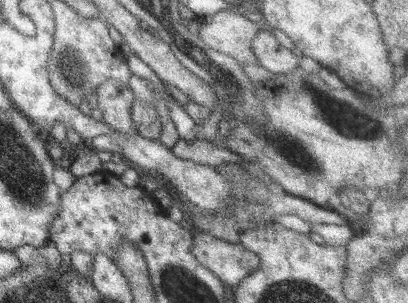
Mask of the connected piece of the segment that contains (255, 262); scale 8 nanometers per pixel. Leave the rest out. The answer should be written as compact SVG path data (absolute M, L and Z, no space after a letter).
M200 231L193 237L192 251L198 262L231 287L261 266L256 250Z

